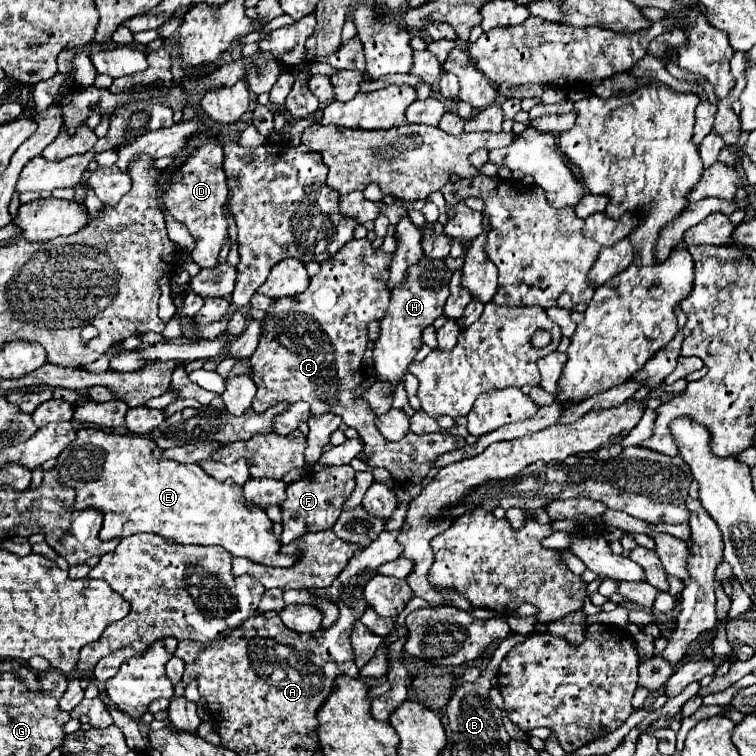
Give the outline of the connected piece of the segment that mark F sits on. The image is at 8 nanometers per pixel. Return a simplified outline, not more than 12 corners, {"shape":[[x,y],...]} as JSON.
{"shape":[[352,467],[286,487],[282,537],[330,529],[354,491]]}

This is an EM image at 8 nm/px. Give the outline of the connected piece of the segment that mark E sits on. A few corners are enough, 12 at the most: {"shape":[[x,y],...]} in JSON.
{"shape":[[80,429],[56,467],[102,541],[154,533],[292,567],[240,485]]}

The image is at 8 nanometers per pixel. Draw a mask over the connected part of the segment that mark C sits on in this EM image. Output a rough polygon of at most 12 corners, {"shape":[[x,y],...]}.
{"shape":[[350,239],[274,301],[250,357],[256,413],[306,401],[368,447],[356,389],[392,253]]}

